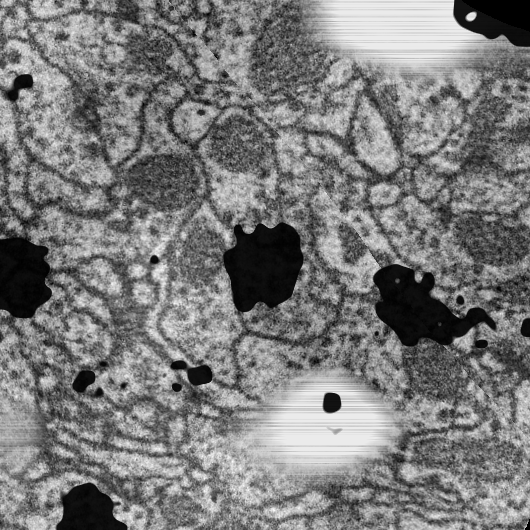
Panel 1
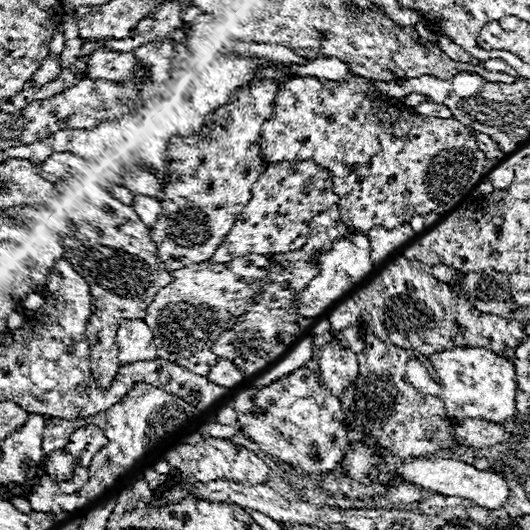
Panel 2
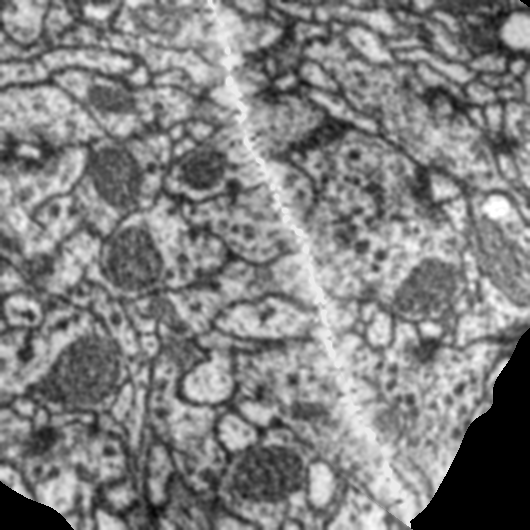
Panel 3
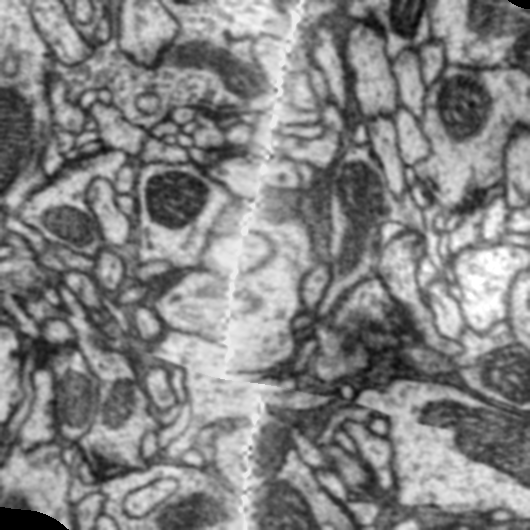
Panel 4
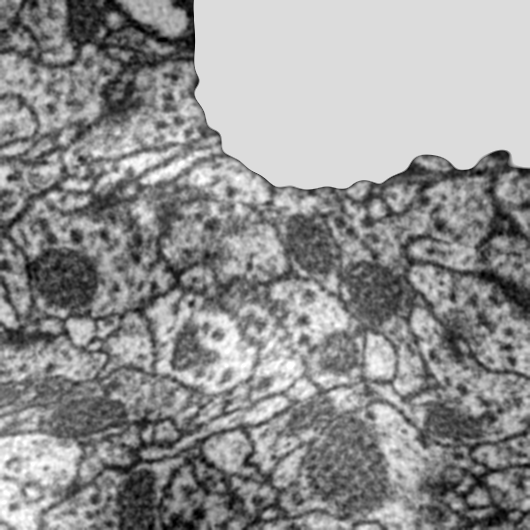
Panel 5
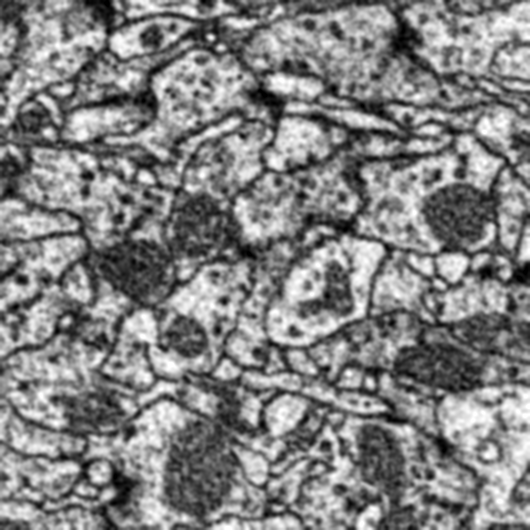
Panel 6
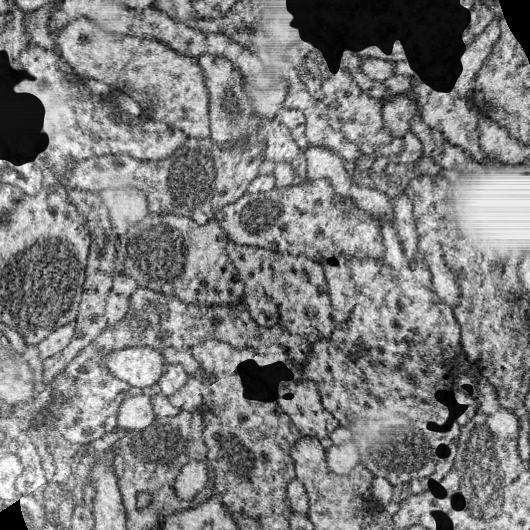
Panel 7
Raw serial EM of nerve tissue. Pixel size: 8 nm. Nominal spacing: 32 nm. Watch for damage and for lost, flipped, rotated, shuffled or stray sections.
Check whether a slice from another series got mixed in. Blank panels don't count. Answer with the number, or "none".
4

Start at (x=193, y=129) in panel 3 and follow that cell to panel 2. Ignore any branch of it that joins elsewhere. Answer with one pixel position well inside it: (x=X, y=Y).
(x=146, y=183)

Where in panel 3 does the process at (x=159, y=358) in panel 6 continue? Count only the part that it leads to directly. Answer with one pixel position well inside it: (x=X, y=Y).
(x=84, y=251)

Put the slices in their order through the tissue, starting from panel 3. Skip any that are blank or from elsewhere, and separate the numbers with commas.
3, 7, 2, 1, 5, 6

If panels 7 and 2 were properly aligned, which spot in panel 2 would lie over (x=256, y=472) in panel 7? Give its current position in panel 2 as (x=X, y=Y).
(x=419, y=304)

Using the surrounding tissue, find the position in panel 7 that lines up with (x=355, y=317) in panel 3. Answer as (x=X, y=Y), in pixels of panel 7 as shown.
(x=327, y=432)

